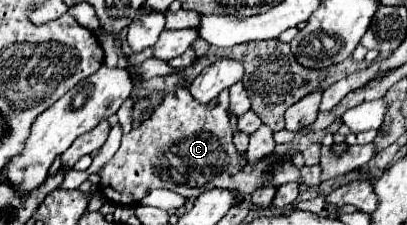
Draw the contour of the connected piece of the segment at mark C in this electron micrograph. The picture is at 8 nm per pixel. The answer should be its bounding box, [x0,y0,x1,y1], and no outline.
[99,88,321,206]

